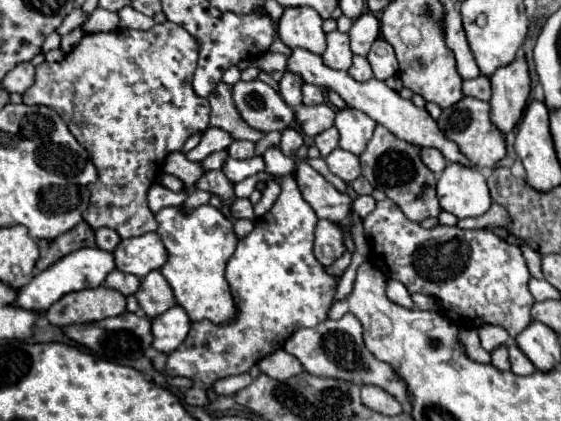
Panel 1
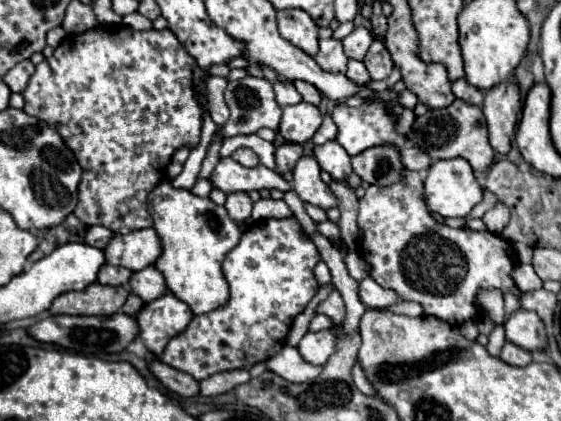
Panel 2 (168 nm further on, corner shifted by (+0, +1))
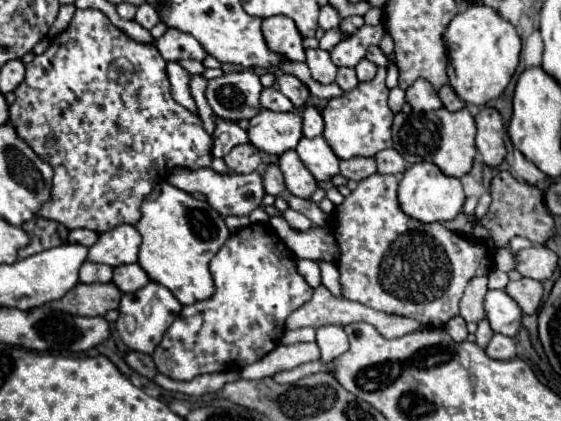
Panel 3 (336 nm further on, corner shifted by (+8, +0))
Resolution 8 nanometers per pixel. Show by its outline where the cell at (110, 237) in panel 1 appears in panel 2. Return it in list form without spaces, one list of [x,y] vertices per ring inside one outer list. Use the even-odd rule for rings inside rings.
[[[90,226],[90,228],[86,230],[84,242],[90,244],[90,246],[94,246],[94,248],[100,248],[100,250],[102,250],[112,236],[114,236],[114,234],[112,234],[108,228],[104,228],[104,226]]]

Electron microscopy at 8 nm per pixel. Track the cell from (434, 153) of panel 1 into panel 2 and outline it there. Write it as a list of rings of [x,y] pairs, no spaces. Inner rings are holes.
[[[414,146],[402,148],[400,154],[402,154],[402,164],[406,166],[406,170],[426,170],[432,164],[428,154],[420,148],[414,148]]]

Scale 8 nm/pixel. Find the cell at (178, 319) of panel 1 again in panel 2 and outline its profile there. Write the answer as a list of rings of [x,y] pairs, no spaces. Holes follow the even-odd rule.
[[[168,292],[162,298],[144,304],[142,310],[136,314],[136,322],[140,328],[138,338],[152,354],[160,356],[168,340],[180,334],[192,320],[192,316],[194,314],[190,306]]]

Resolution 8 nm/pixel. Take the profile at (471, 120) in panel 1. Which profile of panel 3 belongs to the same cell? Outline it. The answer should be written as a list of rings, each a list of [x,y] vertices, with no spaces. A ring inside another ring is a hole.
[[[442,107],[436,111],[410,113],[410,115],[396,113],[392,135],[394,135],[394,149],[402,153],[408,165],[414,165],[420,161],[436,163],[442,169],[442,173],[454,175],[454,177],[464,177],[474,165],[476,123],[468,109],[452,113],[446,107]]]

